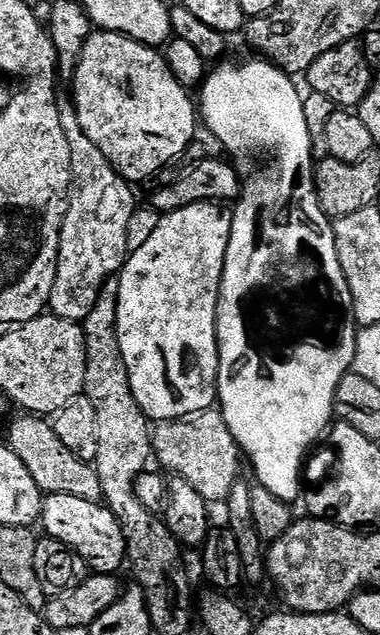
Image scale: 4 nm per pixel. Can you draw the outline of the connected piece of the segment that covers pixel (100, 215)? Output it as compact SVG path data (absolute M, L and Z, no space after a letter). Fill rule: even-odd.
M65 87L55 92L55 106L61 129L66 137L70 151L70 181L65 198L65 210L62 221L62 231L59 232L57 271L53 289L50 292L48 310L56 317L82 322L92 311L92 307L99 298L103 284L112 276L116 276L127 261L129 220L132 219L137 202L132 189L120 175L108 164L99 148L84 135L74 102L74 94Z

